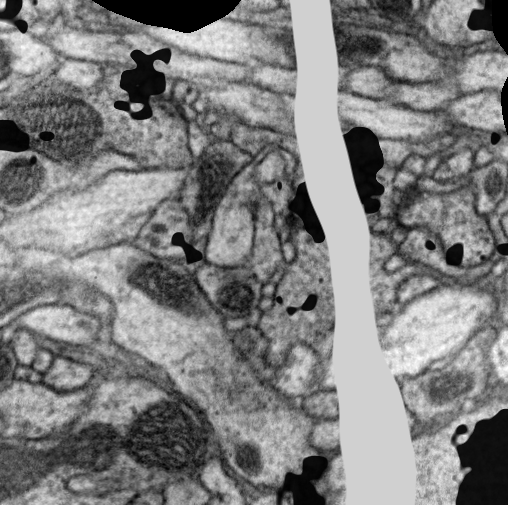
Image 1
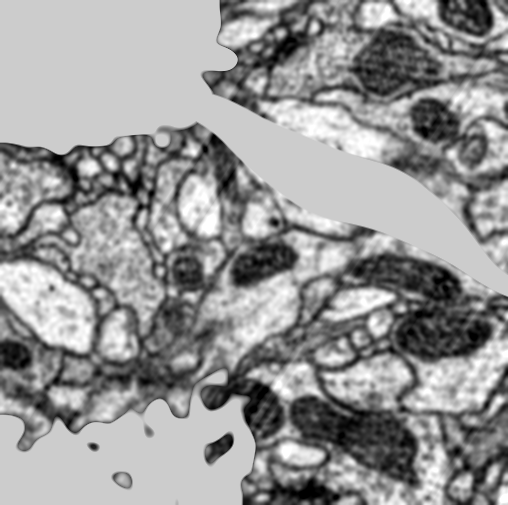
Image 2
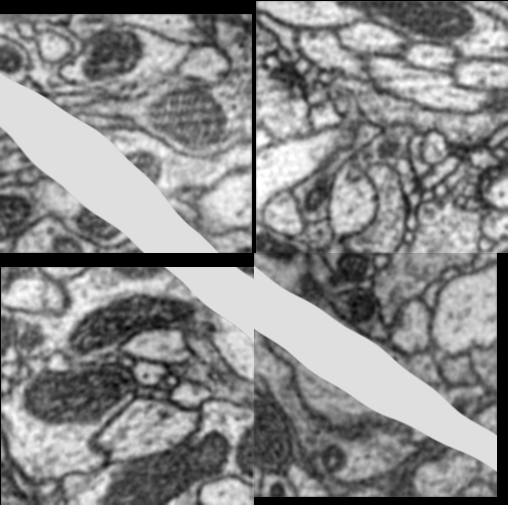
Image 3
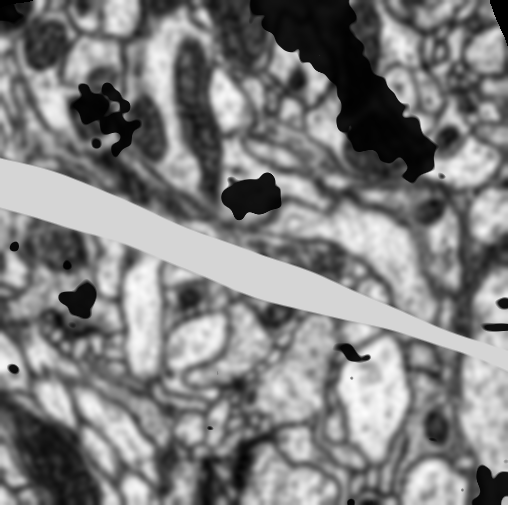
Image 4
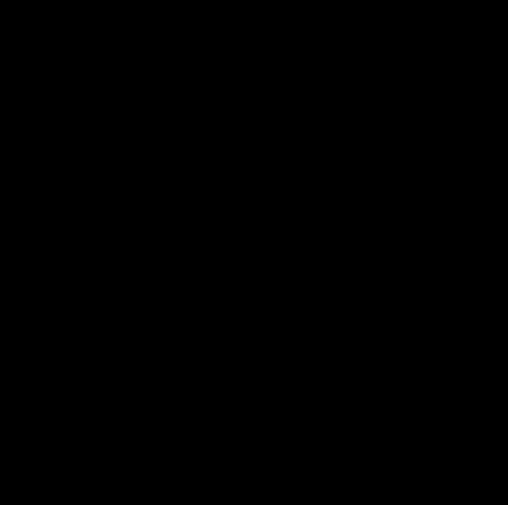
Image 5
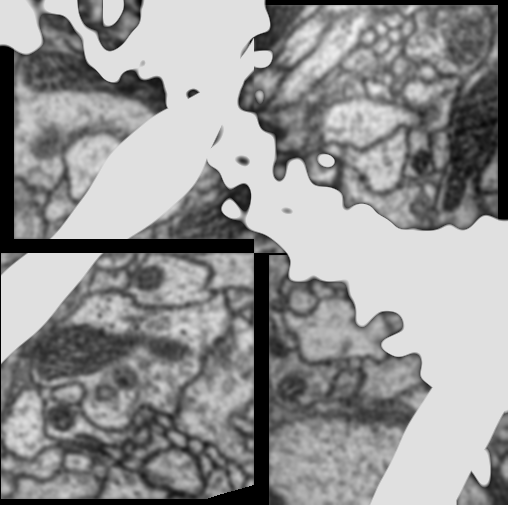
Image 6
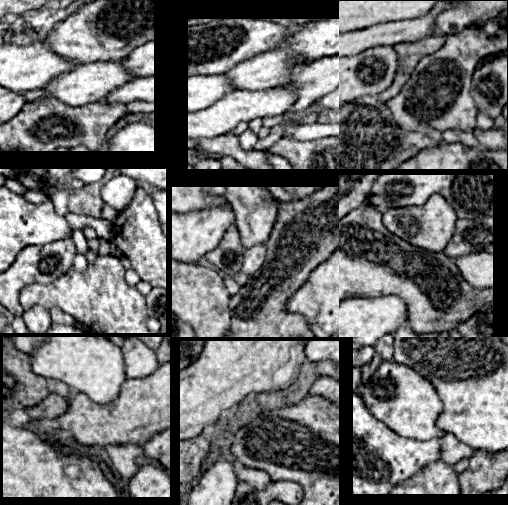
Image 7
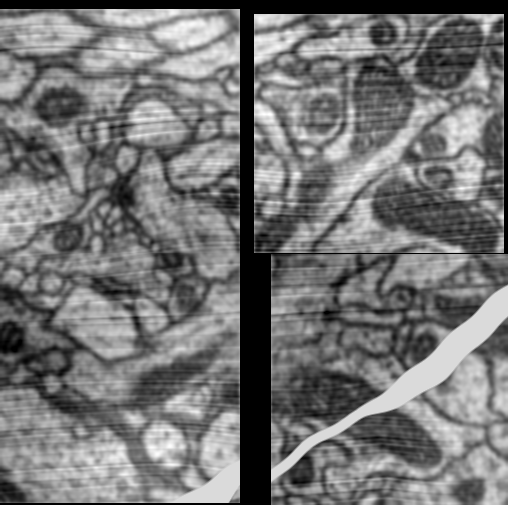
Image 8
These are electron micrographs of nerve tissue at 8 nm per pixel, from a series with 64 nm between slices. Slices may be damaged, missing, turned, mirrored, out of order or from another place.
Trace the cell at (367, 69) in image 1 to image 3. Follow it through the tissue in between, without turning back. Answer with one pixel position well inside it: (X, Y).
(433, 57)

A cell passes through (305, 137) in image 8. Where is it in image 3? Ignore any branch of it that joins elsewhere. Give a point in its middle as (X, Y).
(196, 120)

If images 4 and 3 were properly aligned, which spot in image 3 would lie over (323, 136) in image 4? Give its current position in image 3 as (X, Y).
(227, 410)

